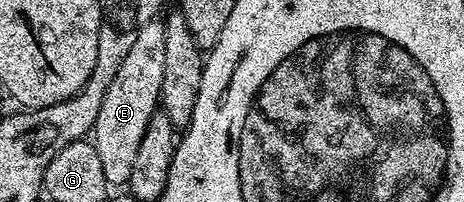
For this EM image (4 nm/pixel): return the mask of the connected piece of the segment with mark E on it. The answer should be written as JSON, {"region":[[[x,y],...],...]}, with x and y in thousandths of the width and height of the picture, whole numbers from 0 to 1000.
{"region":[[[336,94],[313,114],[295,153],[295,193],[276,282],[261,312],[226,490],[218,490],[218,554],[200,644],[200,713],[226,842],[233,921],[272,921],[278,866],[287,866],[287,797],[295,787],[295,738],[313,673],[321,589],[345,535],[347,391],[356,391],[356,134],[351,104]]]}

